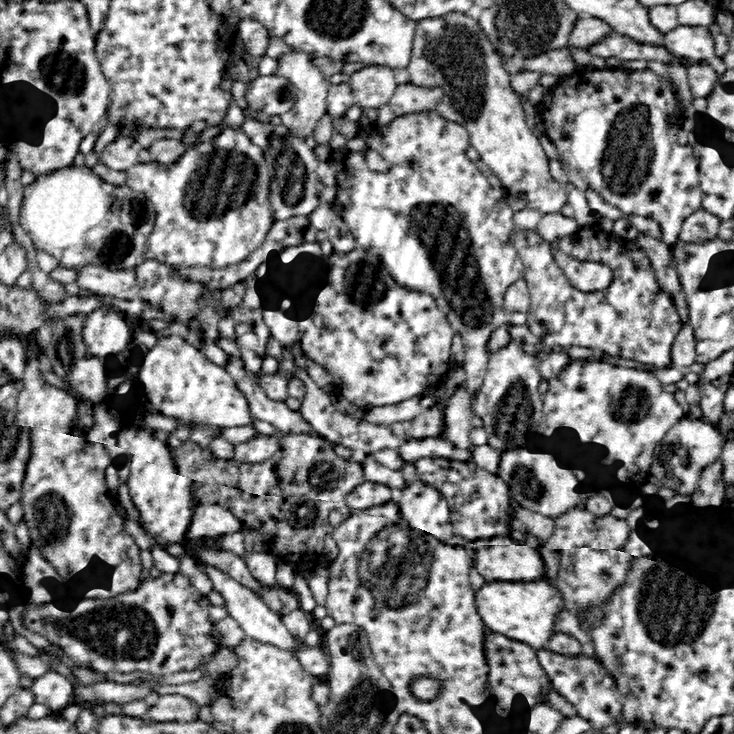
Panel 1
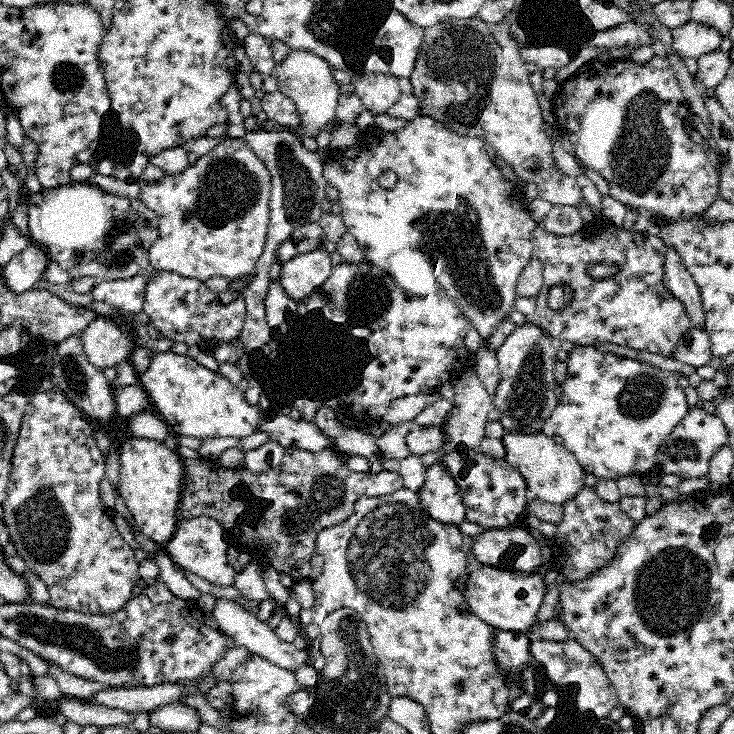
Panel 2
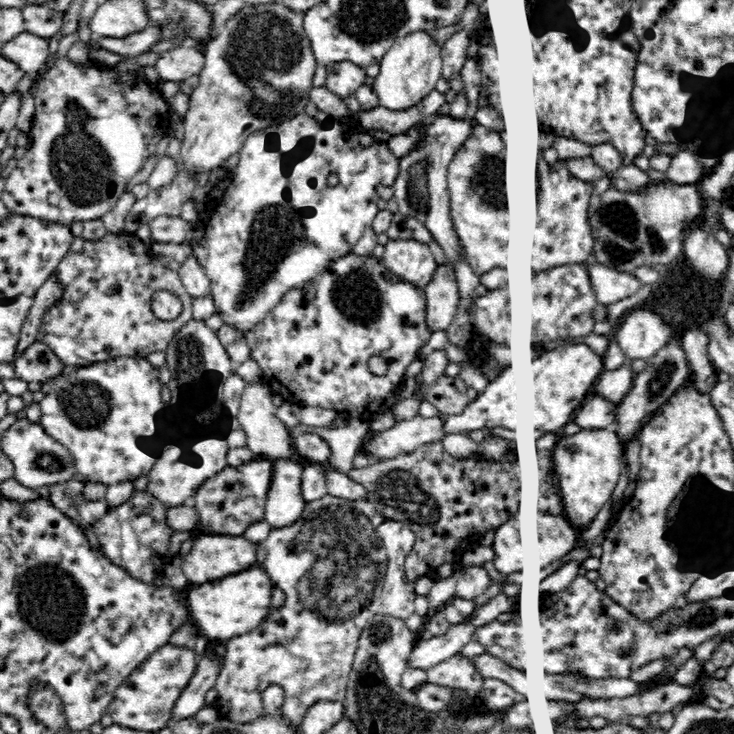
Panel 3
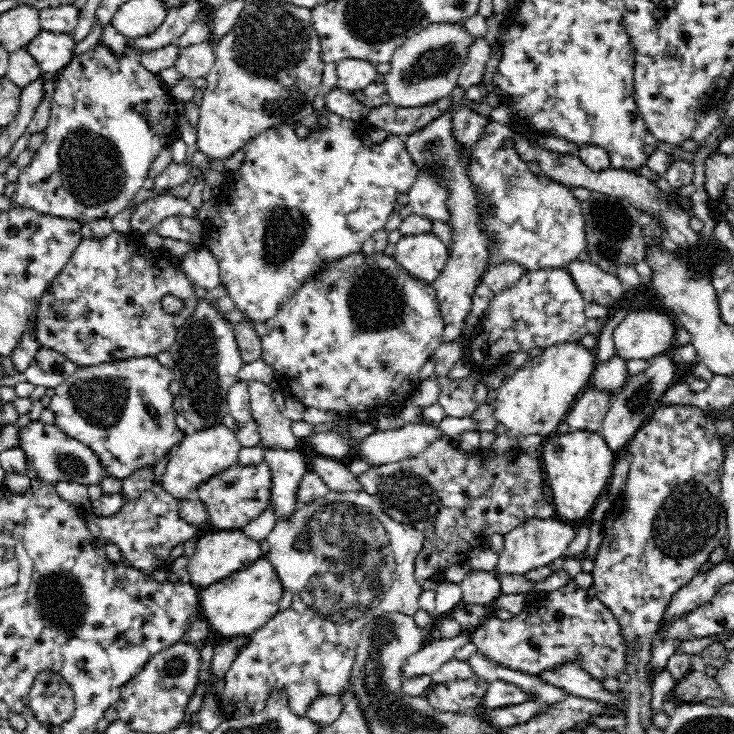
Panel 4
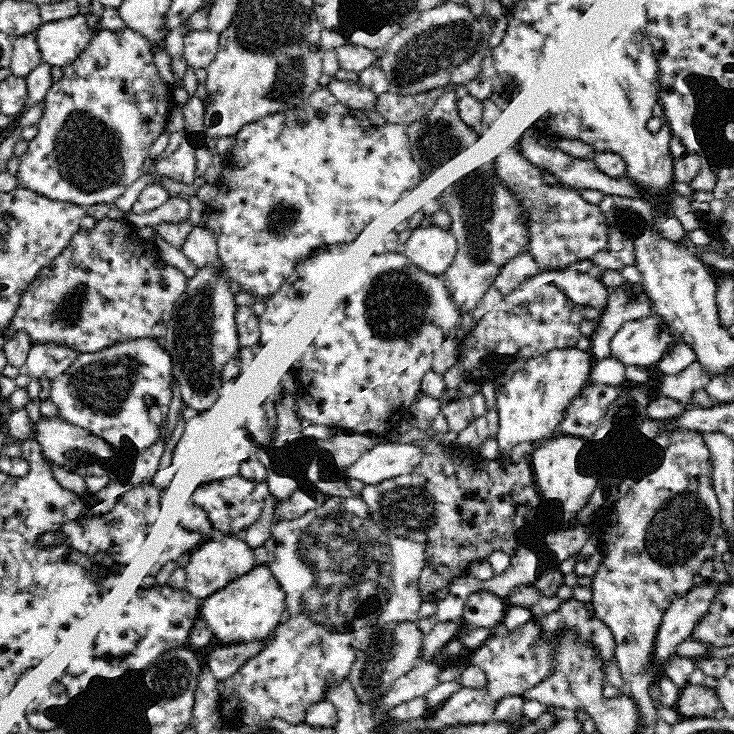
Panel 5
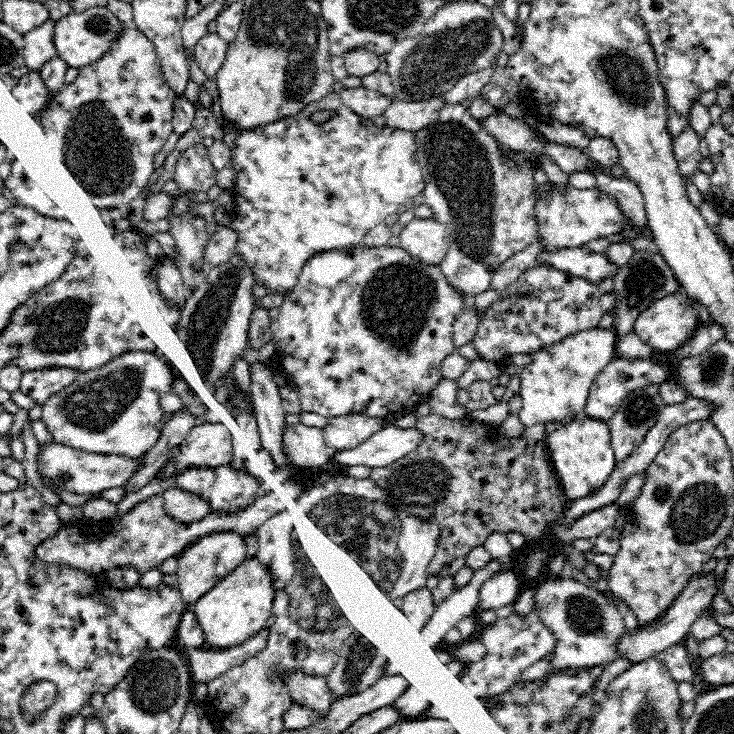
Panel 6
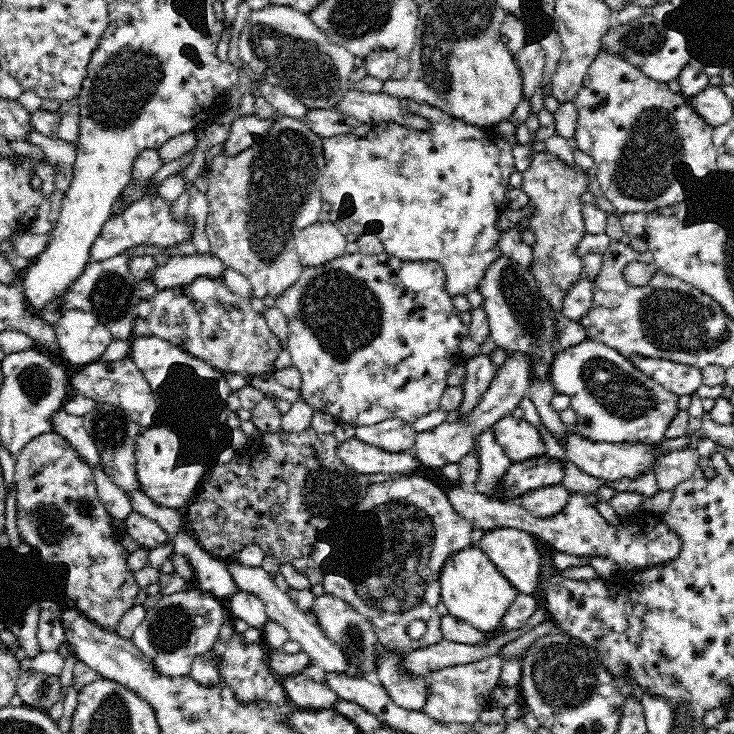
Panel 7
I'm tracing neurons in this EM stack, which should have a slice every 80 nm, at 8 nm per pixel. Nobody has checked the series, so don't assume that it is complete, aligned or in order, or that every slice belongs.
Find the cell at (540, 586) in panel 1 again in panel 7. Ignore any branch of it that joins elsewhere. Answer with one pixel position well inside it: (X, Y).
(475, 592)

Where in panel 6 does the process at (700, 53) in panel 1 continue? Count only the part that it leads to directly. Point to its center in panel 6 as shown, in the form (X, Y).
(81, 39)

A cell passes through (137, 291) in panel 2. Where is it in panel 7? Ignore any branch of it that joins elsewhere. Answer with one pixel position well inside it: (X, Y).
(179, 271)

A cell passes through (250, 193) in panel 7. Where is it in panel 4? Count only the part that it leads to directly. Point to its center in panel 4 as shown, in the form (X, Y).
(433, 149)

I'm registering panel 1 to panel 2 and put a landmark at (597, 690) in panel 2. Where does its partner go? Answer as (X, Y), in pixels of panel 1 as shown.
(603, 701)

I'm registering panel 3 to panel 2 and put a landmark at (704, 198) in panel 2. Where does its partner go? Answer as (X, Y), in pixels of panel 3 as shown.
(23, 208)

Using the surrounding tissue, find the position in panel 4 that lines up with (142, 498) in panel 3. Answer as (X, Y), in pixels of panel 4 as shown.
(153, 497)

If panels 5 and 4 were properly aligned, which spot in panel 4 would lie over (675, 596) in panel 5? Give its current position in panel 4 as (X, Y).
(677, 586)

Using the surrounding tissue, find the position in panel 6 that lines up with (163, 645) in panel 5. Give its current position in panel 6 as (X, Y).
(151, 647)

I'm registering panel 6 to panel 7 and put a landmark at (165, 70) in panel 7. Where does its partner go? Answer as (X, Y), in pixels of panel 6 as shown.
(581, 60)

